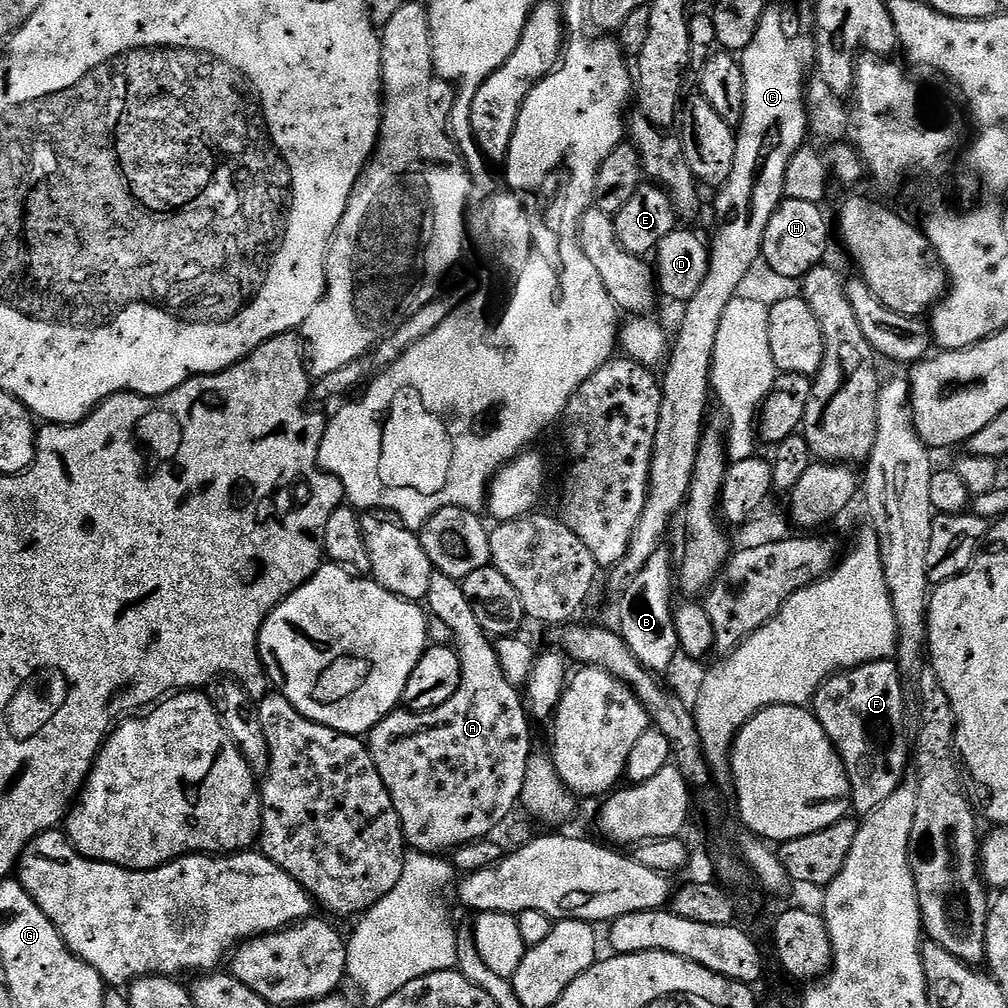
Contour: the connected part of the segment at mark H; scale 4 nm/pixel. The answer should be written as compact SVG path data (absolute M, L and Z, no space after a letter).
M783 199L774 210L766 226L764 241L760 247L762 259L769 264L775 274L783 278L803 281L804 275L825 263L828 252L828 220L824 217L823 207L814 202L798 202Z

